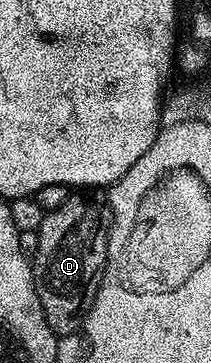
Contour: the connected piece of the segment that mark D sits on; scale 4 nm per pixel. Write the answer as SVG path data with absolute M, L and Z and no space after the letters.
M69 195L58 210L47 213L38 232L38 250L35 259L31 261L32 281L38 294L38 302L42 302L44 317L57 337L69 336L70 328L78 323L78 314L86 306L87 299L95 287L96 272L100 269L104 253L104 223L98 217L98 203L95 199L87 200L87 195Z

